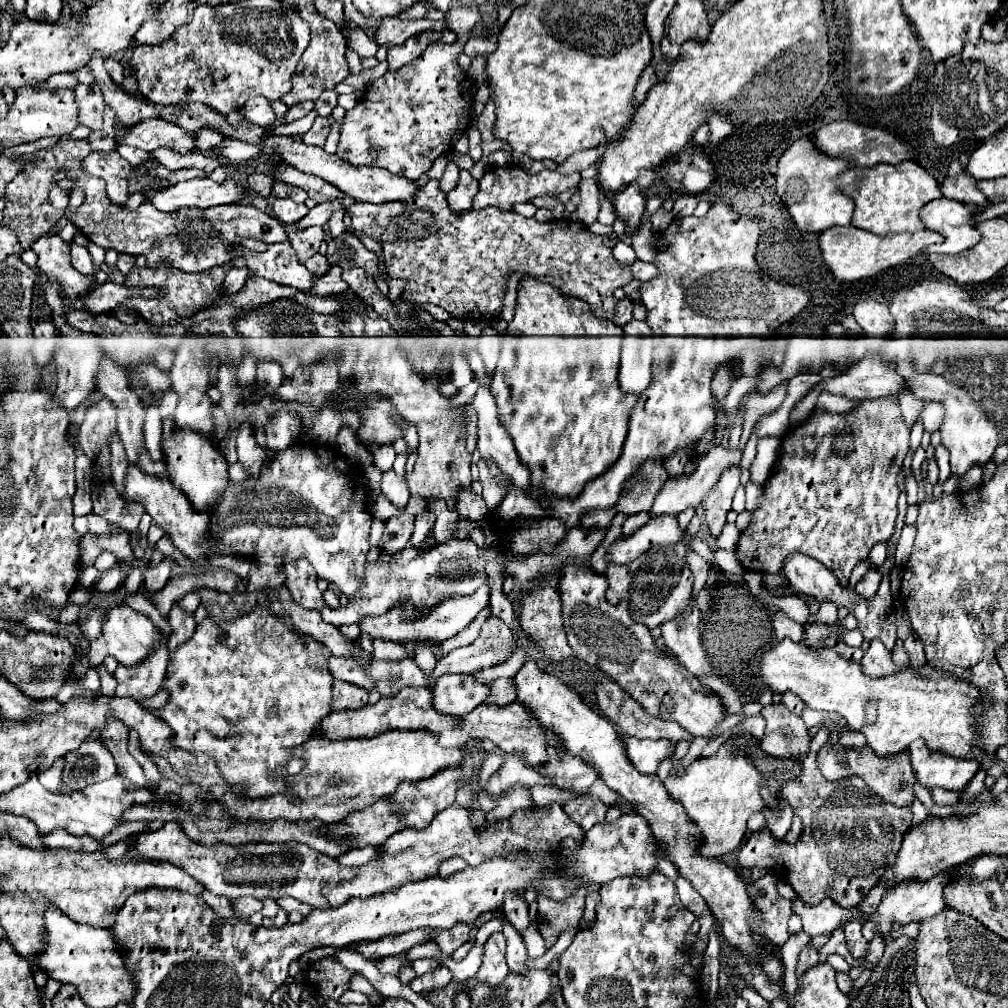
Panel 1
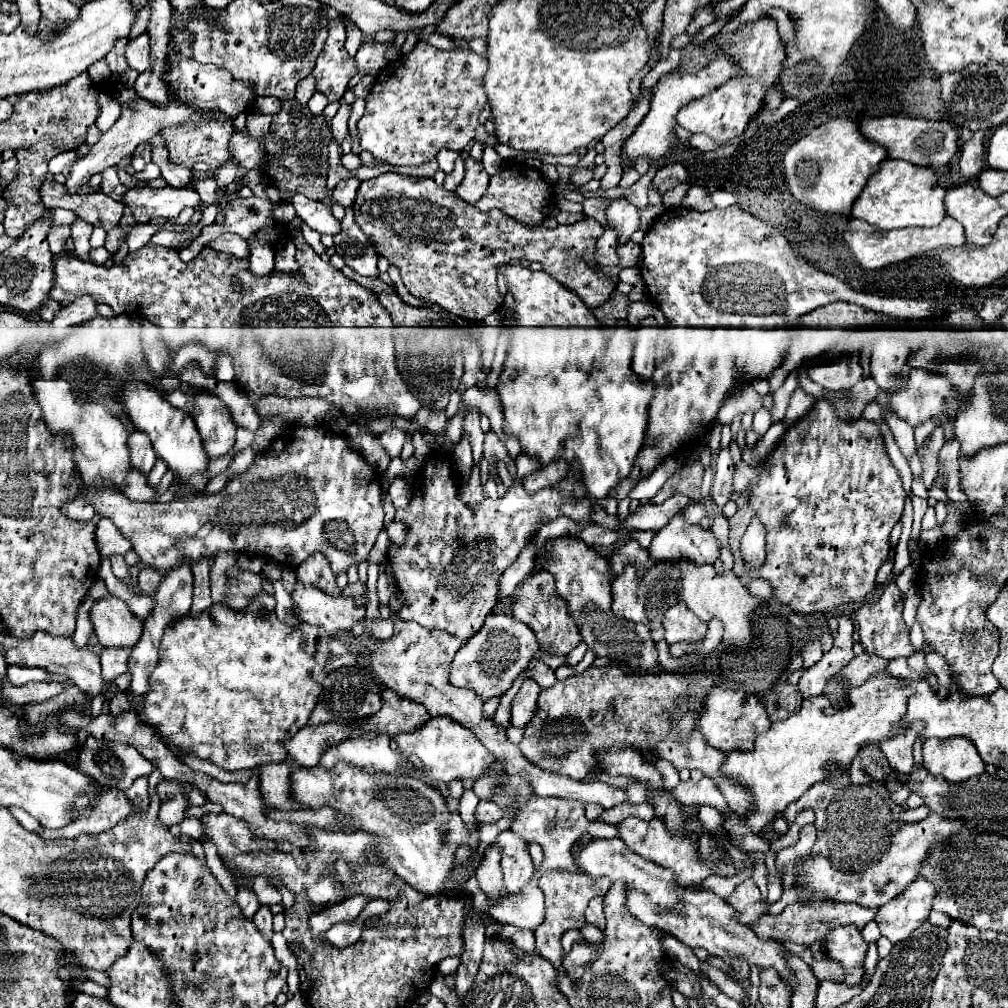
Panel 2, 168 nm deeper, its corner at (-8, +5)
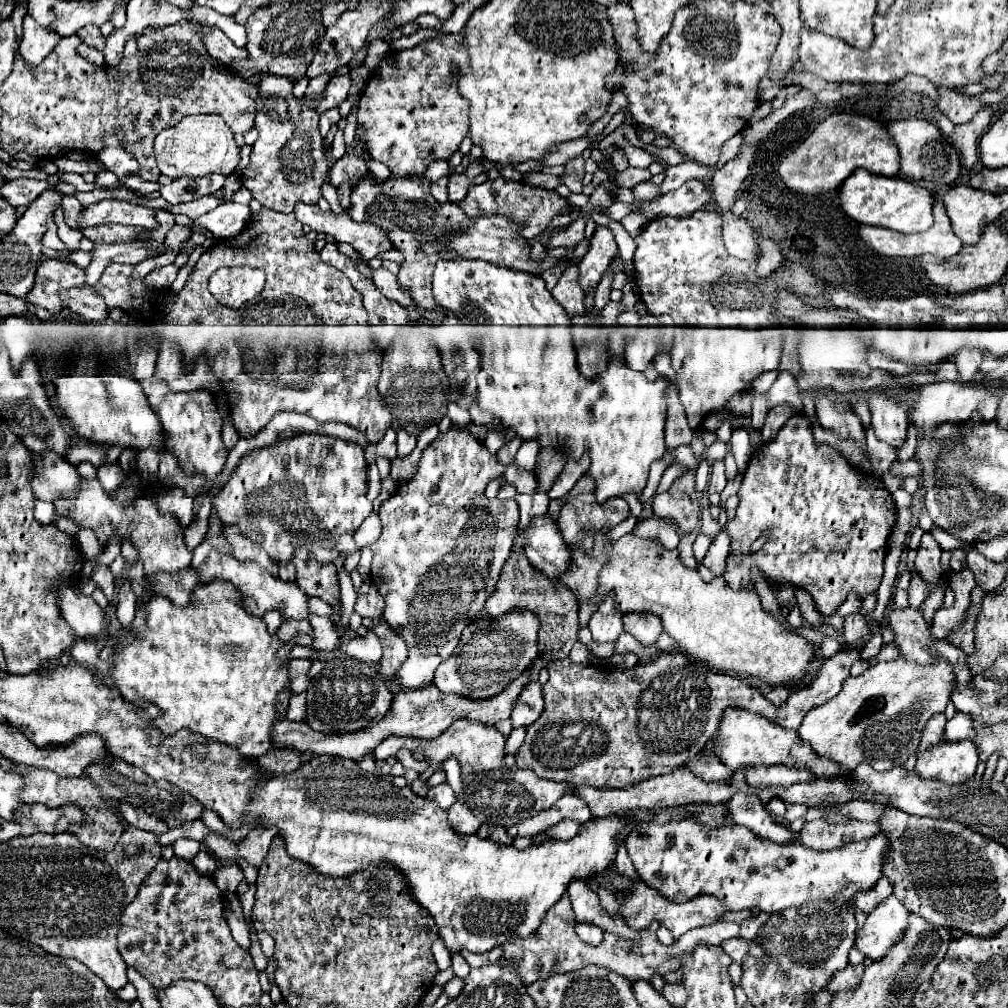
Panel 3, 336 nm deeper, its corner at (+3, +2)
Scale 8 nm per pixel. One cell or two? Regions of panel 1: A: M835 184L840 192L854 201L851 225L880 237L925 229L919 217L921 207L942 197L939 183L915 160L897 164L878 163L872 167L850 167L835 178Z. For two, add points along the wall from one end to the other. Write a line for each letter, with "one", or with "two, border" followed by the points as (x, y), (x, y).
A: one

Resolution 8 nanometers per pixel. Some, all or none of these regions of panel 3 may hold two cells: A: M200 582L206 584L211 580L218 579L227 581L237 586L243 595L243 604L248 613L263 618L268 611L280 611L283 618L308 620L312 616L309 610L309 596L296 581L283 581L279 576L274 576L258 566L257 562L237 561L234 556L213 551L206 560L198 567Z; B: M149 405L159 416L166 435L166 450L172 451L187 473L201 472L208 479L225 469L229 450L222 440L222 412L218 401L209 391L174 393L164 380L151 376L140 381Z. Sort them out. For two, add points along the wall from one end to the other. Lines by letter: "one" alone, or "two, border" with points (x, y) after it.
A: one
B: one

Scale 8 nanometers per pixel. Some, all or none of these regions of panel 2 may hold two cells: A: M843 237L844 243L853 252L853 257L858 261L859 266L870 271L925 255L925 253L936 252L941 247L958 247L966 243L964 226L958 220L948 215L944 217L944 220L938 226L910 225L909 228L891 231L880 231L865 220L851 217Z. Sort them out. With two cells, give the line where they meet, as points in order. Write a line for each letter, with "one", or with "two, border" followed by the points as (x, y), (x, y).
A: one

